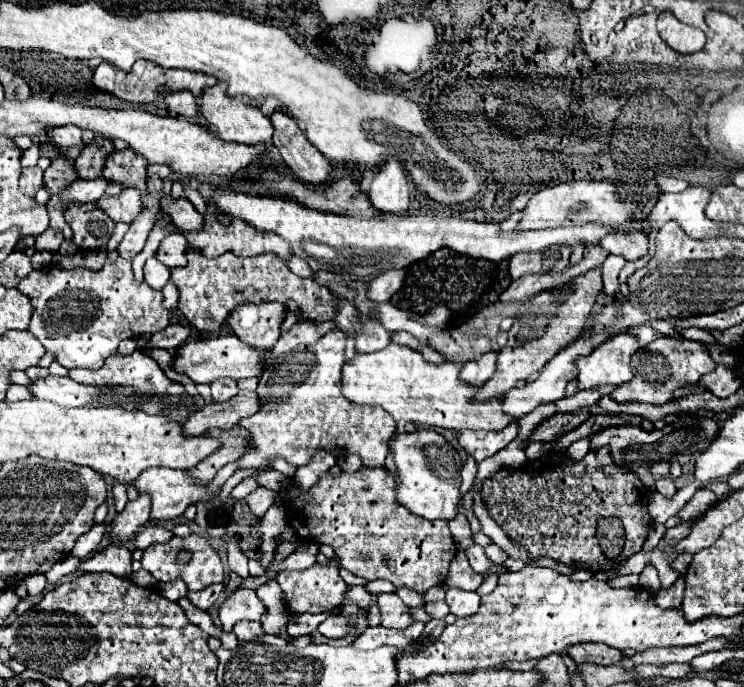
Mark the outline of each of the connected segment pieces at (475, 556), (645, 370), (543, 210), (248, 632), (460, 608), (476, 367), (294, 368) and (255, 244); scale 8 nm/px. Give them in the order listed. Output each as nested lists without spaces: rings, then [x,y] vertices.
[[[479,544],[469,546],[469,548],[465,550],[465,554],[467,554],[467,558],[469,558],[471,568],[473,568],[475,572],[479,572],[479,574],[485,574],[485,572],[493,566],[493,562],[487,558],[483,546],[479,546]]]
[[[661,336],[661,338],[653,340],[647,348],[639,348],[631,356],[631,370],[635,376],[629,382],[619,384],[609,396],[611,396],[611,400],[615,400],[619,404],[645,402],[645,404],[653,404],[653,406],[663,406],[669,400],[673,400],[673,392],[677,388],[687,386],[687,384],[697,384],[703,374],[709,374],[715,368],[717,368],[717,364],[713,362],[705,344],[687,340],[687,338],[677,340],[677,338]]]
[[[563,182],[541,192],[535,192],[523,210],[523,218],[517,224],[519,230],[541,230],[541,228],[559,228],[559,226],[579,226],[585,222],[597,222],[607,226],[621,226],[625,220],[631,220],[639,210],[637,202],[621,200],[615,192],[615,186],[609,182]]]
[[[243,620],[243,622],[237,622],[237,624],[233,626],[233,634],[239,638],[239,642],[249,642],[249,640],[255,640],[257,636],[261,636],[261,634],[265,634],[265,632],[263,632],[261,622]]]
[[[447,588],[445,602],[449,604],[451,612],[457,618],[471,616],[471,614],[475,614],[479,610],[479,596],[477,596],[477,592],[467,592],[467,590],[461,590],[461,588]]]
[[[489,352],[481,360],[463,364],[459,378],[463,378],[463,382],[467,382],[469,386],[481,386],[495,372],[495,364],[497,364],[497,352]]]
[[[331,330],[311,346],[281,354],[263,370],[257,386],[259,410],[239,420],[239,426],[249,430],[249,434],[265,434],[269,468],[279,456],[293,466],[303,466],[311,462],[317,450],[331,452],[333,456],[357,454],[367,468],[385,466],[387,440],[395,432],[395,420],[381,406],[353,404],[343,398],[341,366],[345,364],[345,344],[347,334]]]
[[[207,202],[207,206],[209,206],[209,212],[205,214],[205,230],[185,234],[189,248],[199,248],[199,250],[203,250],[209,258],[215,258],[215,256],[219,256],[219,254],[223,254],[223,252],[227,252],[227,250],[231,250],[231,252],[235,252],[235,254],[241,254],[241,256],[255,256],[255,254],[263,254],[263,252],[273,252],[273,254],[277,254],[277,256],[283,258],[283,260],[287,260],[287,258],[291,256],[289,244],[283,242],[277,234],[255,230],[253,226],[247,226],[245,222],[239,222],[239,220],[233,220],[233,224],[231,224],[229,228],[223,228],[223,226],[213,218],[213,214],[217,214],[219,210],[215,210],[215,206],[211,206],[211,202]]]

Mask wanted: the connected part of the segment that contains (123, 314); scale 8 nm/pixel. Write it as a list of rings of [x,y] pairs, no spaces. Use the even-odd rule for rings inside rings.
[[[117,258],[115,262],[105,262],[105,266],[97,272],[87,268],[73,268],[63,270],[55,264],[43,266],[39,270],[29,272],[19,282],[19,292],[27,294],[33,306],[33,316],[29,322],[29,332],[45,346],[47,352],[51,352],[57,362],[65,368],[91,368],[99,370],[103,362],[117,352],[117,346],[125,338],[135,338],[143,332],[155,334],[163,330],[169,324],[169,310],[163,310],[161,302],[163,296],[157,290],[151,290],[145,282],[135,282],[131,272],[131,262],[123,262]]]

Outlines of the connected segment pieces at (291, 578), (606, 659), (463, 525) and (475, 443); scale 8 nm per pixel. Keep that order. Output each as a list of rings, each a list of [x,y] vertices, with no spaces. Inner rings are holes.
[[[335,556],[331,558],[325,566],[323,564],[313,564],[307,570],[295,570],[295,572],[279,572],[277,574],[277,582],[285,594],[285,602],[287,602],[287,610],[291,614],[301,614],[301,612],[327,612],[335,606],[339,606],[343,602],[343,592],[347,590],[345,580],[339,576],[339,568],[341,568],[341,560]]]
[[[571,646],[571,650],[567,650],[569,656],[577,662],[577,664],[583,664],[583,662],[591,662],[591,664],[615,664],[619,666],[621,660],[623,660],[623,654],[611,646]]]
[[[459,512],[459,516],[457,516],[457,518],[449,520],[449,528],[451,528],[451,534],[453,534],[453,538],[455,538],[457,546],[467,548],[469,544],[473,544],[473,540],[471,540],[473,532],[471,532],[471,528],[469,528],[469,522],[467,522],[465,514],[461,514],[461,512]]]
[[[509,424],[507,428],[495,432],[495,430],[463,430],[459,434],[459,444],[477,460],[485,460],[489,456],[493,456],[495,452],[503,450],[509,442],[513,442],[517,438],[519,432],[519,424]]]

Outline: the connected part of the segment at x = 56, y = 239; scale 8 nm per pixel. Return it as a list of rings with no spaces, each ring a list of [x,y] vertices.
[[[47,228],[41,236],[37,236],[37,240],[35,240],[35,250],[37,250],[37,252],[43,252],[43,250],[47,250],[47,252],[57,252],[63,240],[65,240],[65,238],[63,238],[63,234],[61,234],[59,230]]]

